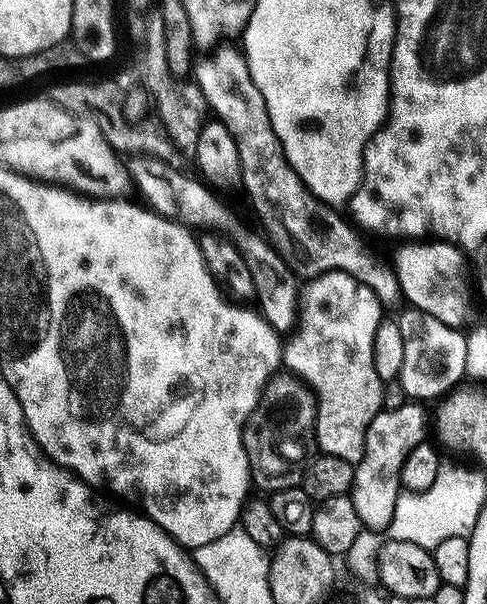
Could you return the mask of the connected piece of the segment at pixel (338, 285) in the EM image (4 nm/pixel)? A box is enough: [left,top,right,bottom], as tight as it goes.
[284,270,384,464]

